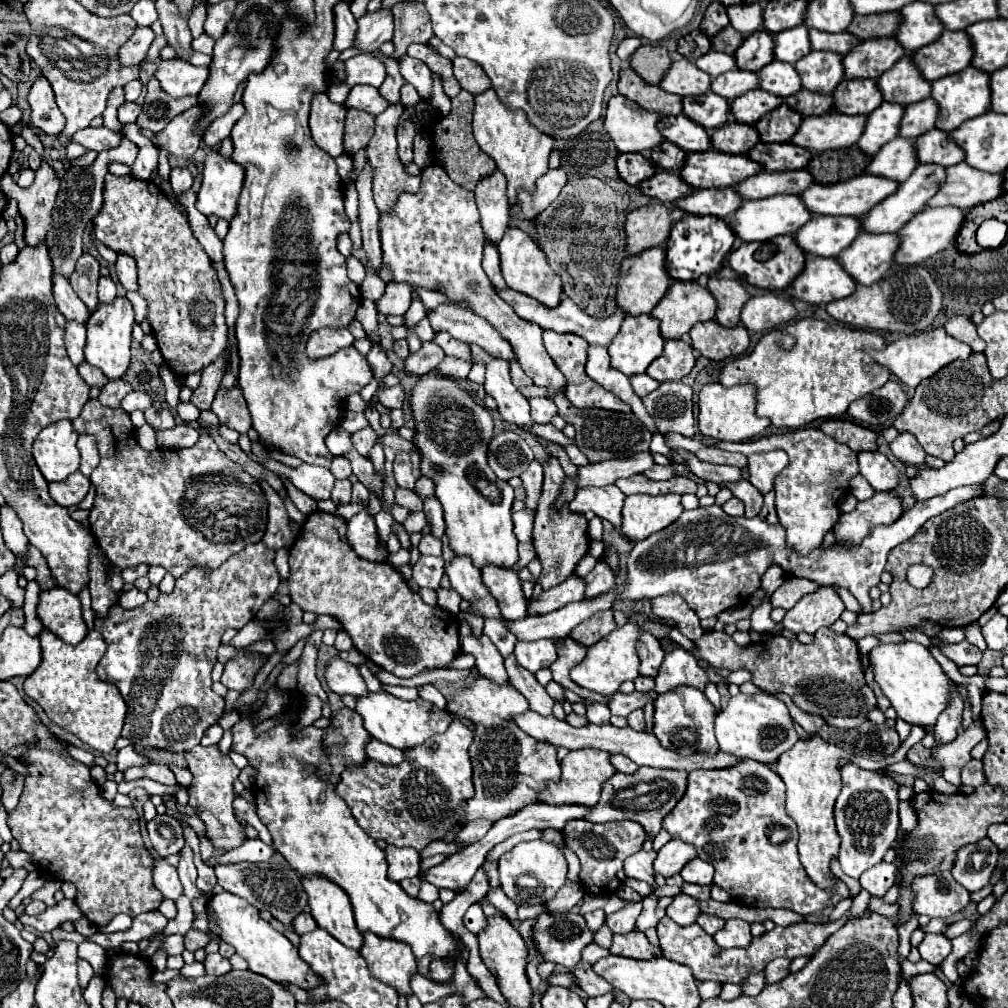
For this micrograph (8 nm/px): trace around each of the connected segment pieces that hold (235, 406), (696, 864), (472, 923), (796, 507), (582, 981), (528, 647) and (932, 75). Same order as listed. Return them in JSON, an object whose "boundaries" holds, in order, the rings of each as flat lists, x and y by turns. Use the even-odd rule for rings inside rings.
{"boundaries":[[[236,386,232,390,216,392,216,398,212,402,212,410,216,412,216,416,220,418,220,422,224,426,236,430,238,434,248,434,248,430,252,428,246,400,242,396,242,390]],[[694,858,692,862,688,862,680,876,684,878,684,882,692,882,692,884,702,884,702,886,710,886,712,884,712,864,700,860,700,858]],[[472,904,472,906,470,906,470,912,466,912,466,916,464,916,464,924,466,924,466,928,468,928,470,932,474,932,474,934,484,928,486,916,484,916,480,904]],[[816,428,796,430,792,434,774,434,760,438,756,442,720,442,722,450,728,452,768,452,774,448,786,450,790,456,790,464,786,466,786,472,780,472,774,480,774,492,776,492,776,510,780,524,786,530,786,546,794,552,806,556,822,546,822,540,826,532,832,530,836,518,840,516,838,502,844,496,844,486,848,486,850,478,858,474,858,460,856,452,852,452,848,446,828,438]],[[576,968,576,978,578,978,578,986,588,994,588,996,604,996,604,994,614,994,614,988,600,978,598,974,594,974,590,968]],[[564,638,552,642,516,642,514,656,526,670,538,672,540,668,548,668,552,662,556,662,562,642]],[[944,30,936,42,916,50,912,58,920,68,922,76,934,82,938,78,944,78,968,68,974,58,974,48,968,32]]]}

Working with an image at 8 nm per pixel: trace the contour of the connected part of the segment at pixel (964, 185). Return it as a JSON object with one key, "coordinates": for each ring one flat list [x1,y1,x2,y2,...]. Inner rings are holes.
{"coordinates":[[960,162,948,168,948,178,940,194,928,206,960,206,962,210,970,210,1000,194,1004,194,1004,174,990,174,976,170,968,162]]}

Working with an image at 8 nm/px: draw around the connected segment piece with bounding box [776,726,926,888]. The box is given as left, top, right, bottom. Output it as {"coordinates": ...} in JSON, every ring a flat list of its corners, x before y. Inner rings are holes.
{"coordinates":[[912,726,908,738,902,742,900,748,882,762,876,762,864,756,848,754,844,748,826,742,820,734,810,734,808,738,798,738,798,742,784,752,776,762,776,772,786,784,786,814,796,822,798,826,798,852,800,862,806,870,806,874,822,888,832,886,834,876,830,872,830,860,838,856,840,836,834,826,834,802,842,789,840,760,851,760,861,768,867,770,882,770,886,767,900,762,906,758,908,750,918,744,926,732,920,726]]}

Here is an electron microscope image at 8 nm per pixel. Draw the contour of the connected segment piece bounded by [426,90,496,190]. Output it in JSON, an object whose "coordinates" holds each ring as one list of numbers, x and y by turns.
{"coordinates":[[462,90,456,98,452,98,452,110,450,110,450,114,438,118,438,122,432,120,426,126,428,138,434,140,434,136,436,136,436,148,440,152,440,158,444,162,444,168,446,168,448,176,456,184,460,184,460,186,464,186,468,190,474,190,476,184,482,178,490,176,496,170,494,160,480,150,480,146,476,144,476,140,472,136,472,110,474,110,474,96,468,94,466,90]]}

